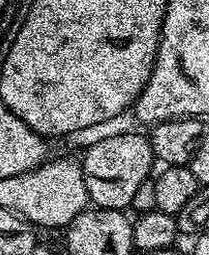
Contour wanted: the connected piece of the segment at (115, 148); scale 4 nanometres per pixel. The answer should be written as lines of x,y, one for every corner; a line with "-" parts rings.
113,133
97,141
85,157
80,158
83,179
87,179
87,195
90,202
99,209
128,210
135,198
135,191
143,182
150,180
154,172
155,158
148,136
142,133

